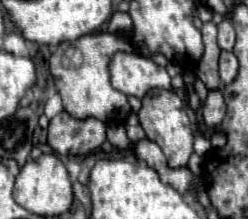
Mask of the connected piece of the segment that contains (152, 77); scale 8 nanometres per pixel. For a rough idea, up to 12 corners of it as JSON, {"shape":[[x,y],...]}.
{"shape":[[115,53],[113,87],[137,99],[171,89],[167,69],[137,53]]}

